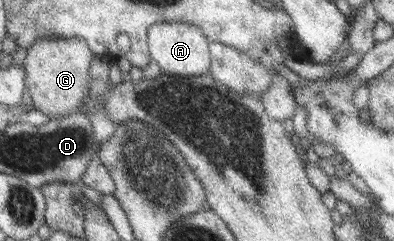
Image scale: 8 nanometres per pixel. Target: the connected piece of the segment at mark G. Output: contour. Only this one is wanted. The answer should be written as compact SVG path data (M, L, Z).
M57 37L53 39L37 39L37 43L33 43L27 49L28 56L24 61L24 69L26 72L27 83L27 99L35 103L35 109L47 115L51 120L55 118L65 117L66 115L77 112L79 107L83 105L89 87L87 87L87 67L90 67L91 57L93 53L89 53L88 44L81 38Z

